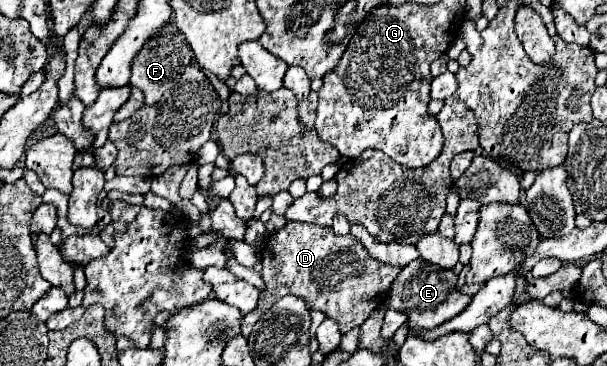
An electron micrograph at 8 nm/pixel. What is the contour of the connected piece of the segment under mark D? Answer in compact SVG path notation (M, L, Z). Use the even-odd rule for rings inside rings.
M288 221L288 225L284 229L270 235L270 239L262 251L262 267L264 267L262 277L266 281L266 291L260 293L258 307L252 313L244 315L242 335L250 335L254 323L258 321L258 309L264 309L264 311L270 309L272 303L276 303L284 295L302 297L310 309L328 313L328 317L340 325L340 331L348 333L350 329L362 325L364 319L386 301L392 281L402 271L402 267L388 265L388 263L382 263L382 261L376 261L374 257L370 257L366 247L352 235L336 235L332 231L332 227L316 227L314 223L296 223L296 221Z

